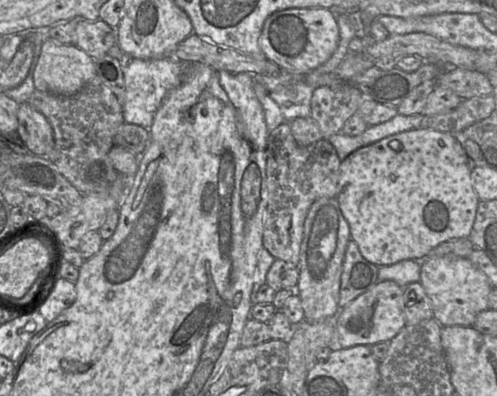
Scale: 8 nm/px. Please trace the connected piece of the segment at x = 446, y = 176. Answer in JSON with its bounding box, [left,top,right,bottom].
[336,128,480,266]

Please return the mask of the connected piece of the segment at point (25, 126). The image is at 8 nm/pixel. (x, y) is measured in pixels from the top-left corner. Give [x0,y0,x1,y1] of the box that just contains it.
[17,102,54,156]

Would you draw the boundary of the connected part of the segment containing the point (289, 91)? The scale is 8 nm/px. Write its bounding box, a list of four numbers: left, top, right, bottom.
[253,74,316,122]

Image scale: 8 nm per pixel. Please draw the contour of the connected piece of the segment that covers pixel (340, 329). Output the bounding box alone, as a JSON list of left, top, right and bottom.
[336,280,406,348]

